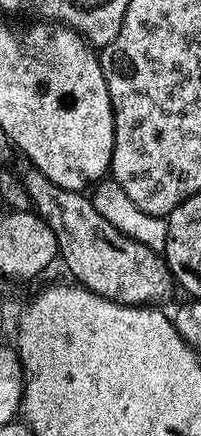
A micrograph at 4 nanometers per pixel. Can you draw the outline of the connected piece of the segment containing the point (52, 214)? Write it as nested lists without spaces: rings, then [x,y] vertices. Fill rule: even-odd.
[[[36,170],[24,173],[23,179],[27,186],[27,194],[31,194],[33,211],[51,226],[51,230],[57,239],[57,250],[60,263],[65,263],[65,268],[70,272],[72,279],[80,284],[82,288],[91,290],[111,302],[120,304],[144,304],[146,306],[157,306],[175,292],[175,281],[171,270],[167,266],[164,255],[156,248],[143,246],[143,242],[135,242],[127,234],[123,234],[99,210],[95,210],[92,199],[84,191],[76,192],[67,190],[63,186],[55,186],[51,178]]]

